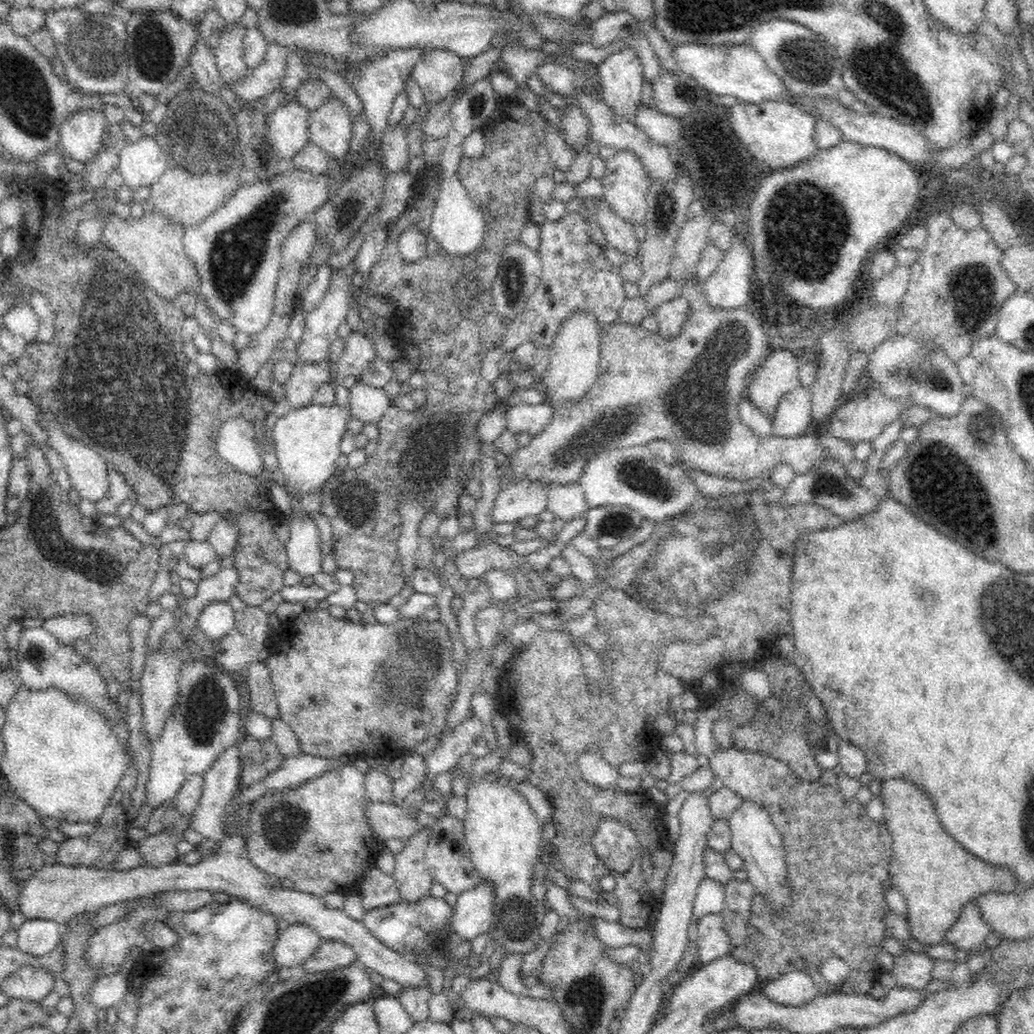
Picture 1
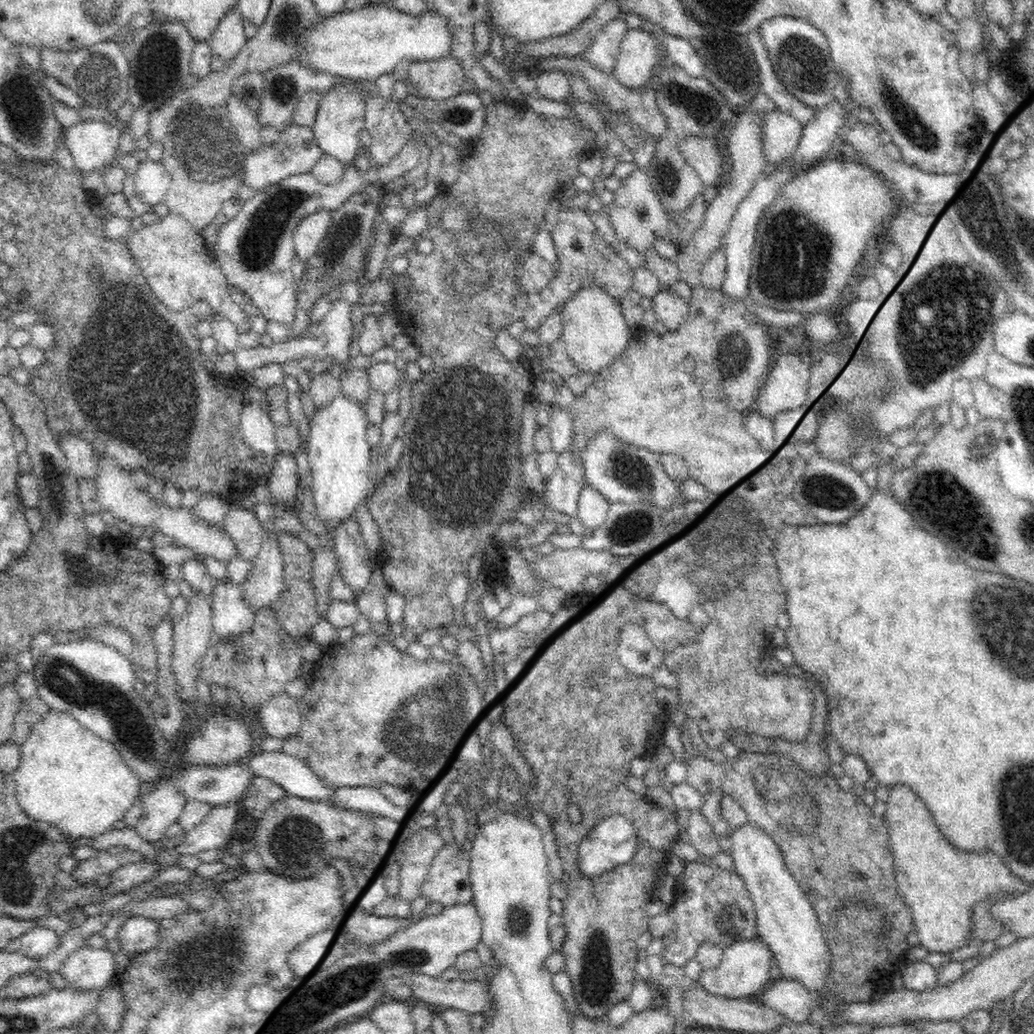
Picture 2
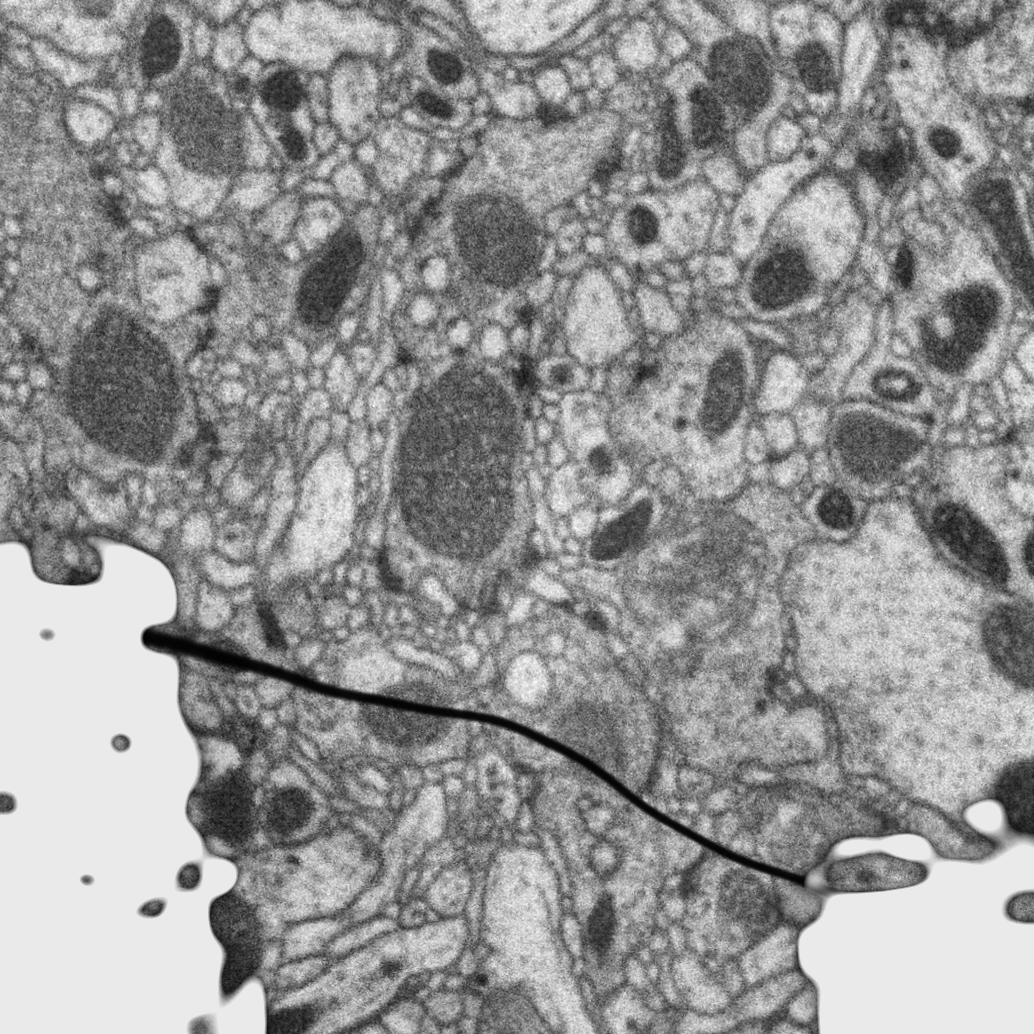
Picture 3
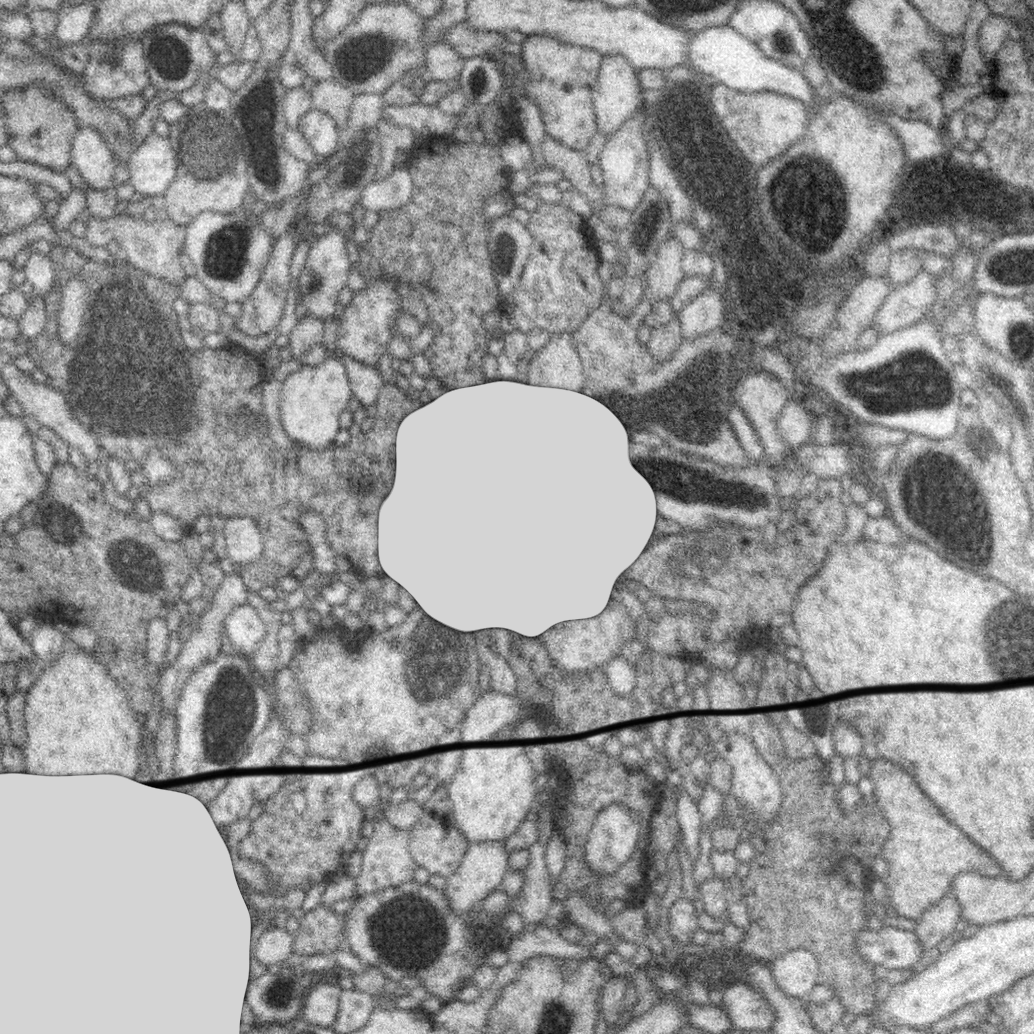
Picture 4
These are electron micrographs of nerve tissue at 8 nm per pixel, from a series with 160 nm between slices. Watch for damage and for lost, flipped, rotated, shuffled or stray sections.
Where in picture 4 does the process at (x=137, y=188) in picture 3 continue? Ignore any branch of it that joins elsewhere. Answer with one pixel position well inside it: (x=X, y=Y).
(x=152, y=167)

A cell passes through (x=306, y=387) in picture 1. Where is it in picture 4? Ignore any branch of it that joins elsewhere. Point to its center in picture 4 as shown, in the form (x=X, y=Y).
(x=309, y=335)

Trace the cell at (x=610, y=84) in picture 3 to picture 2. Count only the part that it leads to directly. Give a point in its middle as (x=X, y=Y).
(x=602, y=54)

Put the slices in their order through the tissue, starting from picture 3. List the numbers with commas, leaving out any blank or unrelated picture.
3, 2, 1, 4

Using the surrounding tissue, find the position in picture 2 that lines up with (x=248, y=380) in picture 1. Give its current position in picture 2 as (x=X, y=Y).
(x=263, y=358)

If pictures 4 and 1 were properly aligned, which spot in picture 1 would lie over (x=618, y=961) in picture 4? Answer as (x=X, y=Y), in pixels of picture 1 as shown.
(x=620, y=966)

